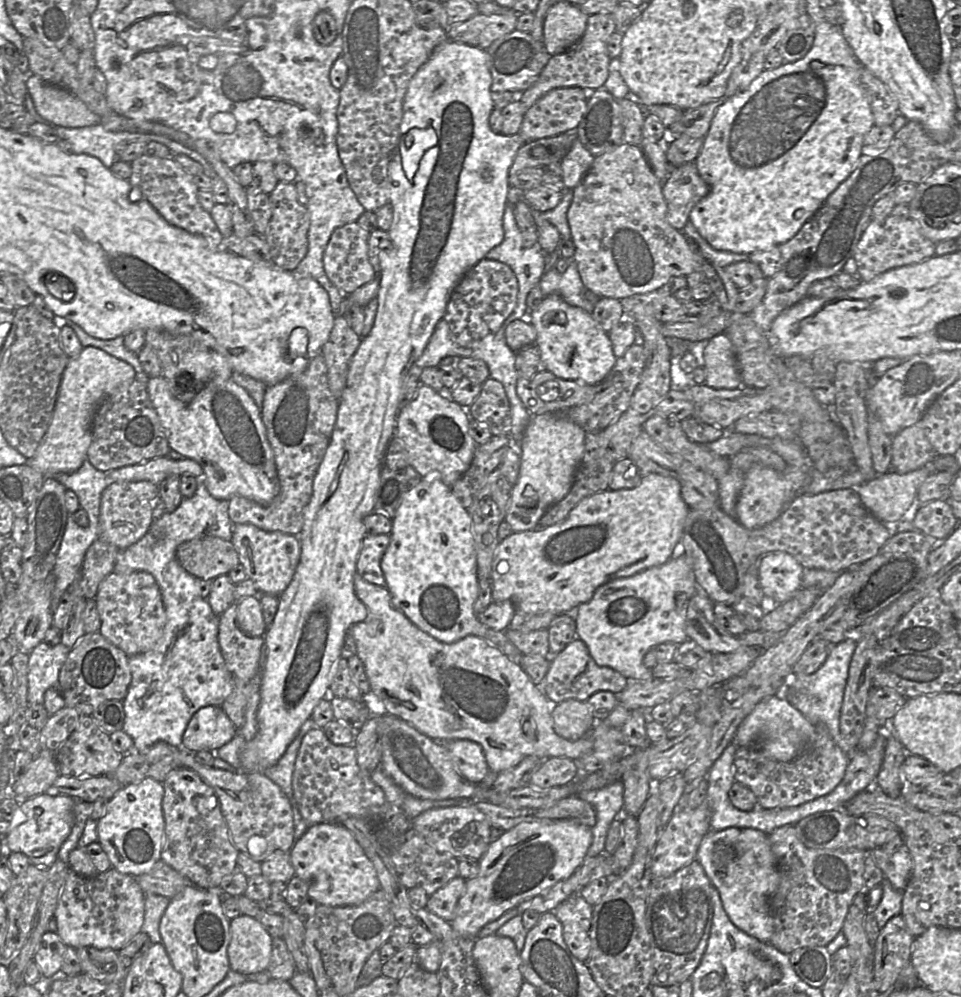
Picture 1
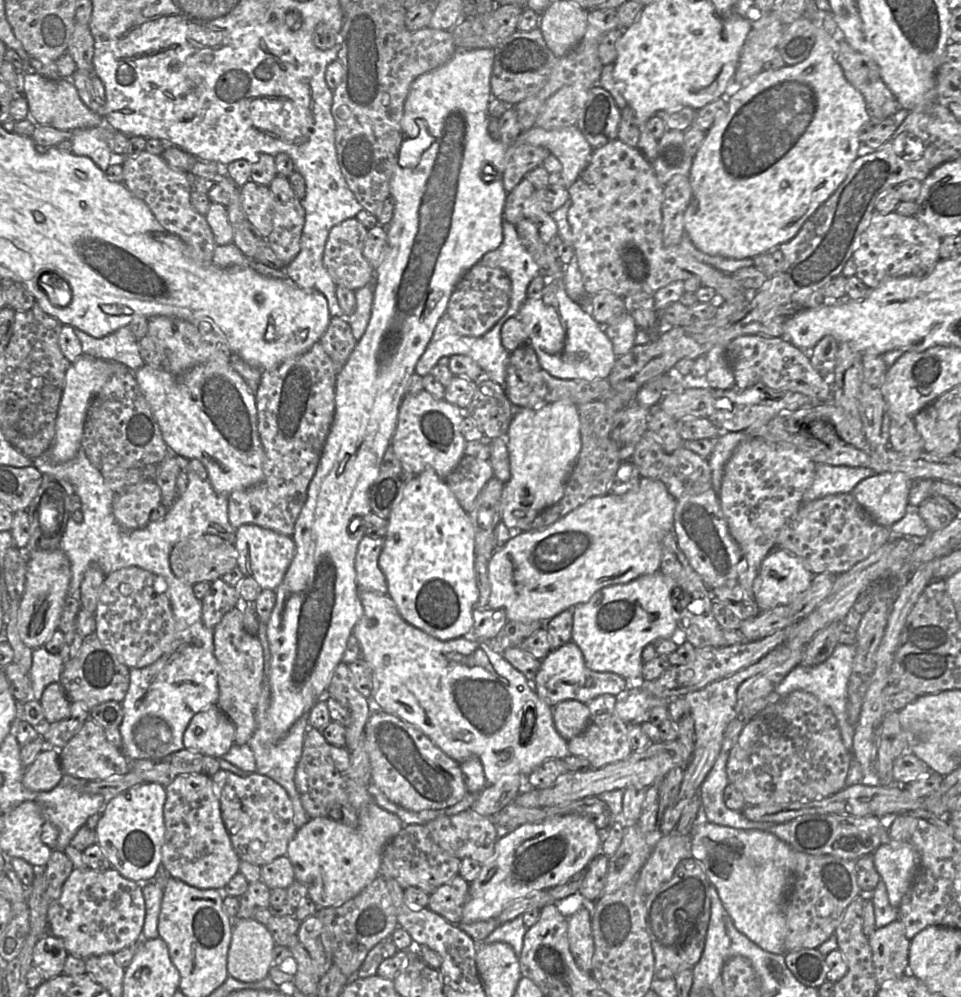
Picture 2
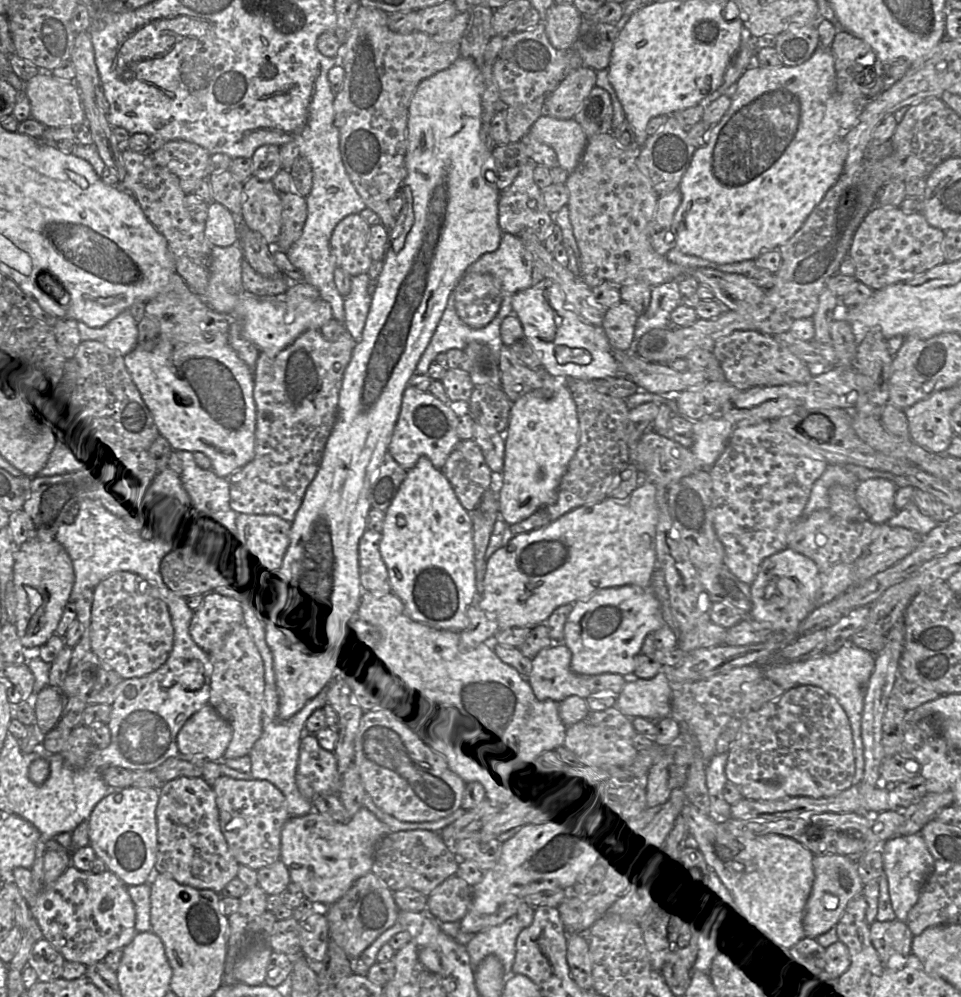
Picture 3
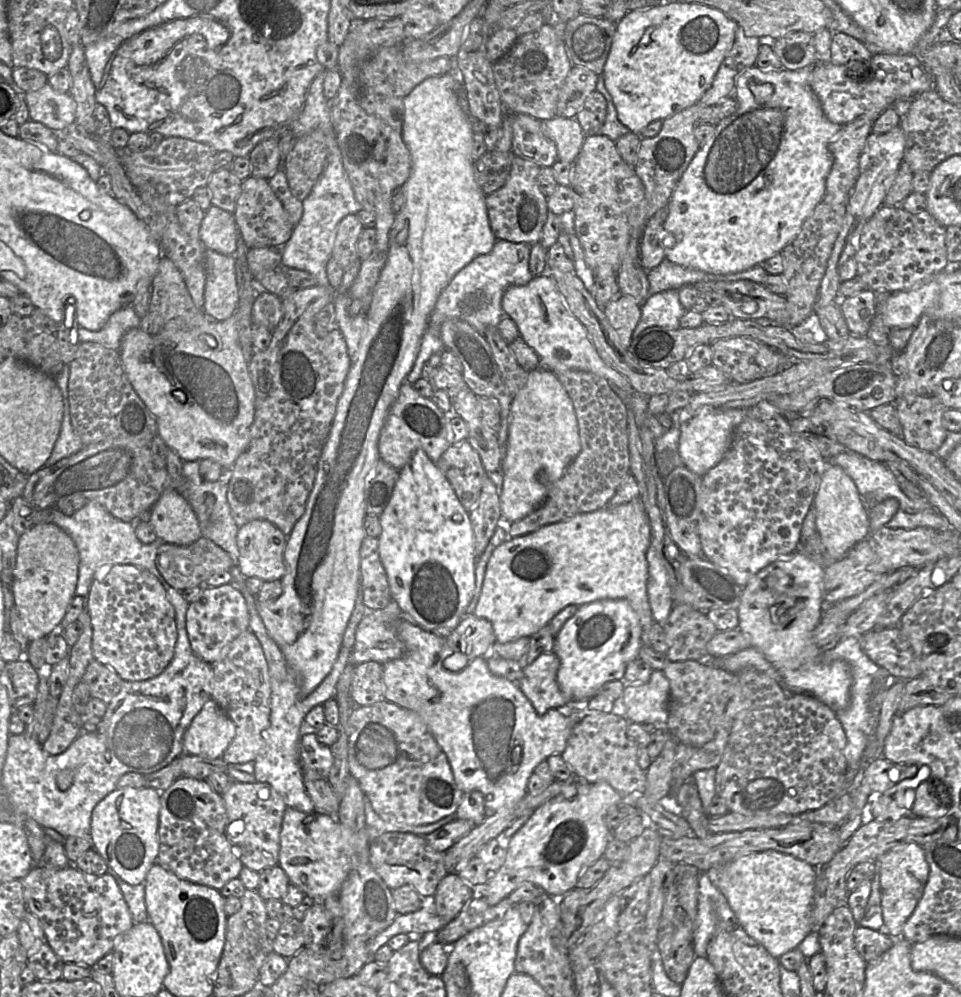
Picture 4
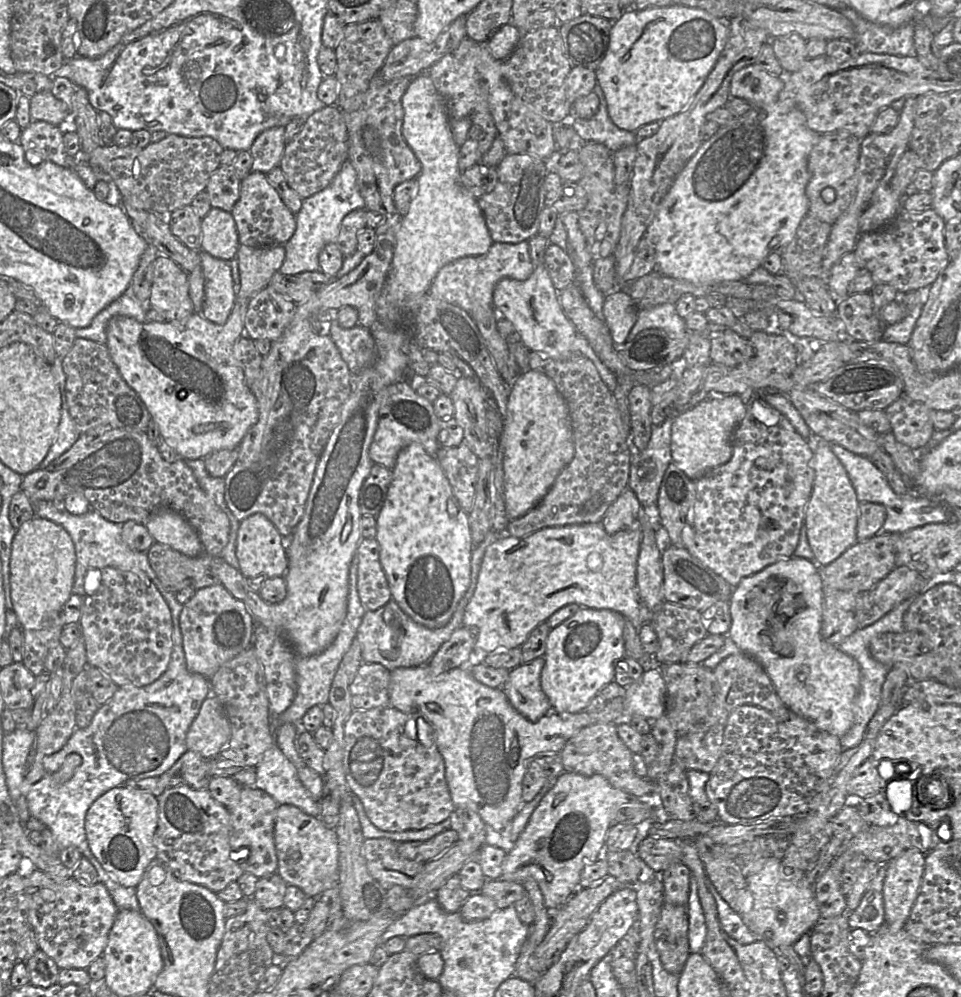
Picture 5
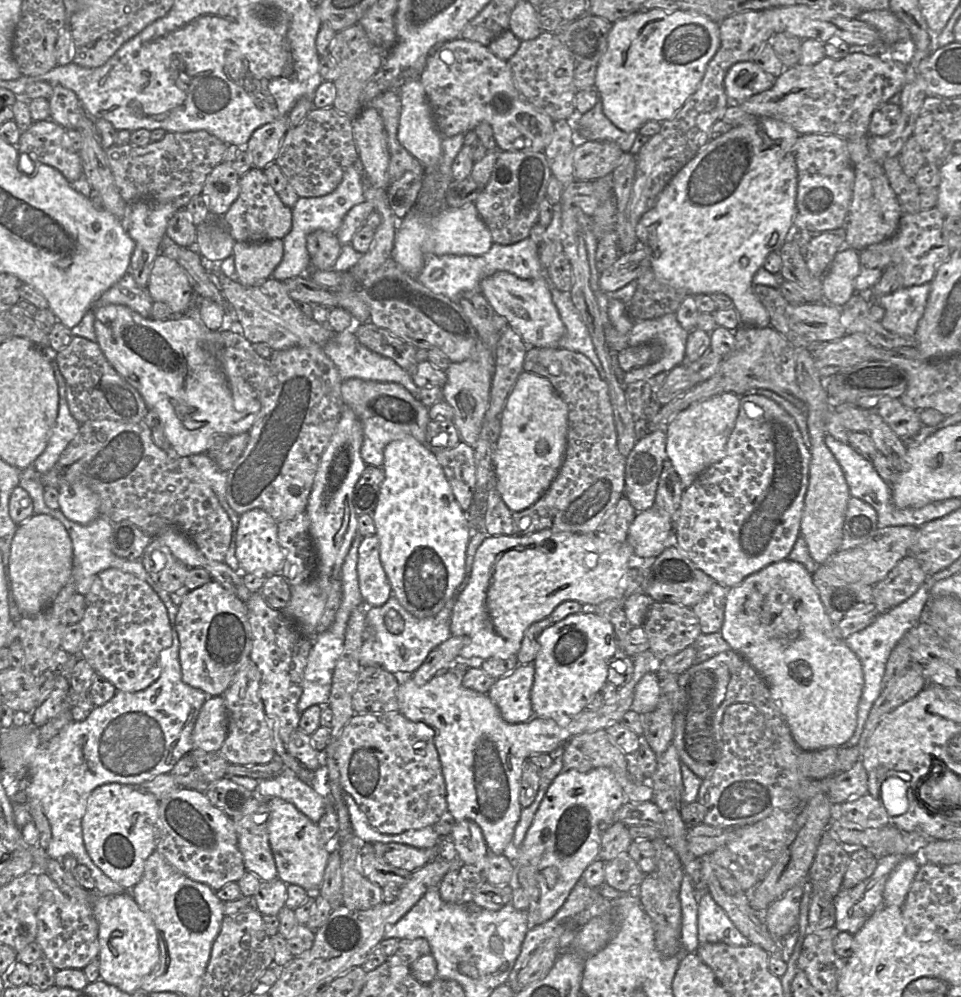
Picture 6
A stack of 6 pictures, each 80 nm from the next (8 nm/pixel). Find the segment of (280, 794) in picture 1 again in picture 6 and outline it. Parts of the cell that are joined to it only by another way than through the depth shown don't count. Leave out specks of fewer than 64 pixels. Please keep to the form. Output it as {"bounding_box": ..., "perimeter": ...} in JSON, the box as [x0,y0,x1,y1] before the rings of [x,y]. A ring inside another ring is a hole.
{"bounding_box":[233,794,278,881],"perimeter":[[[255,794],[246,802],[243,816],[233,820],[246,870],[258,876],[261,881],[278,878],[269,844],[270,809],[267,799]]]}

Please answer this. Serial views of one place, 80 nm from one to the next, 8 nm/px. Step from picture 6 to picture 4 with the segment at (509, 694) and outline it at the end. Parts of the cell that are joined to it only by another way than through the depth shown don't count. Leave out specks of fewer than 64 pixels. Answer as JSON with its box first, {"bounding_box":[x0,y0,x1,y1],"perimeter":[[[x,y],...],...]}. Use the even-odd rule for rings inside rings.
{"bounding_box":[517,652,569,715],"perimeter":[[[554,652],[544,653],[523,667],[523,677],[517,682],[538,715],[559,708],[569,701],[557,684],[560,661]]]}

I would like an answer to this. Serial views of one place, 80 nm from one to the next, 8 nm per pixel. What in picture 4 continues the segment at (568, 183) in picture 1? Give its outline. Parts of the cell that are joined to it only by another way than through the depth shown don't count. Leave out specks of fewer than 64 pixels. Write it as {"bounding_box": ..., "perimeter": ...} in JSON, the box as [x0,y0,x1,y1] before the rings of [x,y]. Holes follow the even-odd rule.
{"bounding_box":[542,115,585,164],"perimeter":[[[557,115],[552,119],[542,121],[542,131],[555,143],[558,160],[574,164],[585,139],[577,120]]]}

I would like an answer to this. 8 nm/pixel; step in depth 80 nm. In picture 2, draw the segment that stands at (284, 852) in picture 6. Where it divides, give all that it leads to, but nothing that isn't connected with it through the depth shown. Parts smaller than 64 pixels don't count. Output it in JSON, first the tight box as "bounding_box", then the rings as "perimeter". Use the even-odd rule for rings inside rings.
{"bounding_box":[286,802,404,907],"perimeter":[[[375,802],[363,805],[358,811],[358,826],[351,828],[327,816],[310,818],[306,824],[298,828],[295,836],[288,844],[286,855],[290,859],[295,879],[303,883],[308,896],[319,907],[338,907],[357,896],[377,876],[379,876],[381,858],[386,844],[404,827],[401,819]]]}

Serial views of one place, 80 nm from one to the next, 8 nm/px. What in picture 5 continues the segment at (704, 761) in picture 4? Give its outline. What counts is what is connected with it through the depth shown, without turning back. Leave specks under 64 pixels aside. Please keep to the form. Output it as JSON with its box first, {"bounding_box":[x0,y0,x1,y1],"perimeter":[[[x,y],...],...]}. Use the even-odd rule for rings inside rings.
{"bounding_box":[674,653,843,824],"perimeter":[[[744,653],[733,654],[722,660],[712,671],[715,677],[714,695],[708,706],[708,713],[701,722],[692,727],[687,733],[677,736],[674,761],[685,771],[698,770],[709,773],[705,792],[708,801],[716,806],[717,820],[721,823],[752,824],[774,817],[802,816],[809,810],[811,801],[835,769],[843,751],[841,738],[819,729],[813,722],[788,709],[778,696],[770,677],[754,657]]]}

